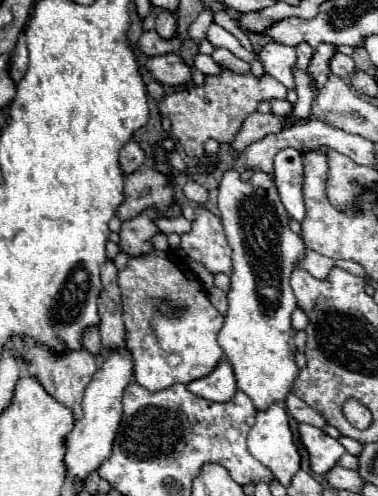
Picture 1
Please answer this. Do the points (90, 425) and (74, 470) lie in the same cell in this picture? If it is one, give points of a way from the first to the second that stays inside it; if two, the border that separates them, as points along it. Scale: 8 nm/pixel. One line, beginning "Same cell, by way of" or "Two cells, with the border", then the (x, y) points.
Same cell, by way of (94, 450)

